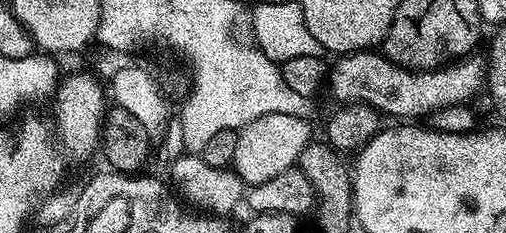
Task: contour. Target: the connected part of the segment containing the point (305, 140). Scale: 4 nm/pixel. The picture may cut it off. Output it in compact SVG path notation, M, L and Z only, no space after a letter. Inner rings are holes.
M260 116L252 120L252 124L238 131L236 140L236 156L232 159L232 169L242 178L247 187L264 184L264 180L272 180L272 176L280 176L280 172L291 169L297 163L302 149L312 140L311 123L296 116Z

